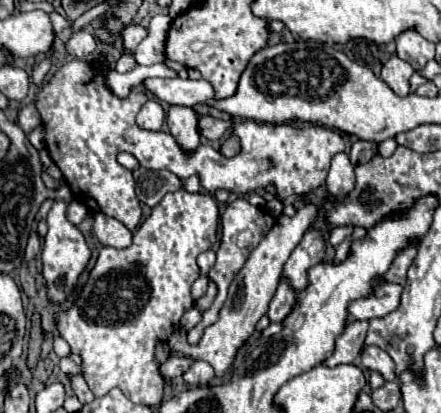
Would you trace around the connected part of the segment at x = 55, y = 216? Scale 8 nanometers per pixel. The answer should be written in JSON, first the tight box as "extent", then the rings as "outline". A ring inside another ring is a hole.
{"extent":[41,200,91,304],"outline":[[[55,200],[49,214],[47,214],[47,234],[43,240],[43,252],[41,252],[41,262],[43,262],[43,278],[47,280],[47,288],[49,288],[49,298],[57,304],[65,302],[67,296],[71,294],[79,274],[85,270],[89,258],[91,258],[91,250],[83,238],[83,232],[69,222],[67,218],[67,206],[69,202],[65,200]]]}

